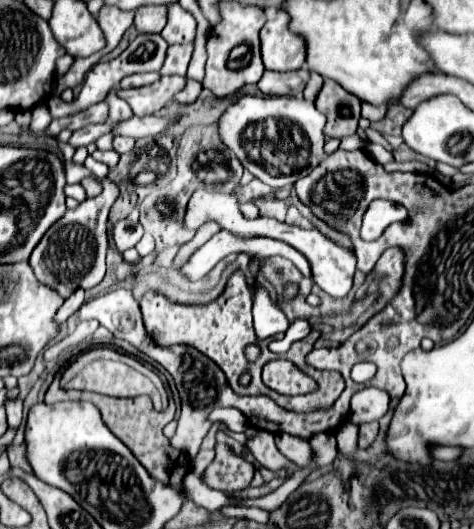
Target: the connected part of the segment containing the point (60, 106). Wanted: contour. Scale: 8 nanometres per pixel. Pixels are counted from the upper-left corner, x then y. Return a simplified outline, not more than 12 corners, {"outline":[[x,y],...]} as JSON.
{"outline":[[139,34],[119,58],[87,72],[73,102],[51,96],[61,118],[105,100],[125,76],[159,72],[167,44]]}

